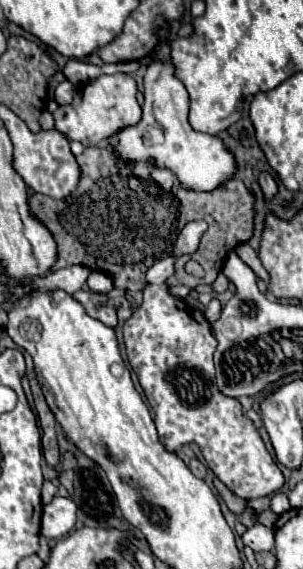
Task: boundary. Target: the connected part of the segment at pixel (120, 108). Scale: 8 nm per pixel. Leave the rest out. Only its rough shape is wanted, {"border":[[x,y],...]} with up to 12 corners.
{"border":[[103,74],[59,106],[55,128],[95,146],[141,120],[129,74]]}

